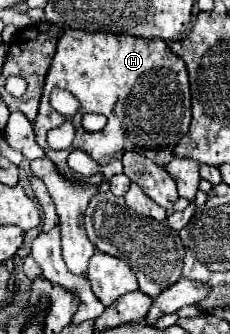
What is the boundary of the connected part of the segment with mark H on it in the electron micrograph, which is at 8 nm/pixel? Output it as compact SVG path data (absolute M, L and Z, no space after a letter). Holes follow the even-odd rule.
M63 28L57 52L53 56L51 68L45 78L43 98L39 114L33 122L37 144L55 162L59 174L65 178L75 178L75 182L101 184L103 174L93 174L89 178L79 178L67 166L67 156L71 150L87 152L97 164L107 164L111 160L121 160L125 152L141 152L159 164L167 166L173 158L173 148L187 134L191 122L191 92L185 62L175 56L163 40L135 38L129 34L109 34L109 32L83 32ZM53 86L65 88L77 96L81 110L73 118L75 140L67 150L51 150L47 146L47 132L65 122L65 118L49 106L49 92ZM87 112L105 114L109 118L107 126L99 132L87 132L81 120Z

